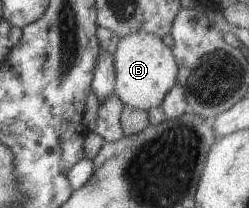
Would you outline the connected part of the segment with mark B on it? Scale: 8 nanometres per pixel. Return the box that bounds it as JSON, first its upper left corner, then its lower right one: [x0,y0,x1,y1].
[113,31,178,111]

